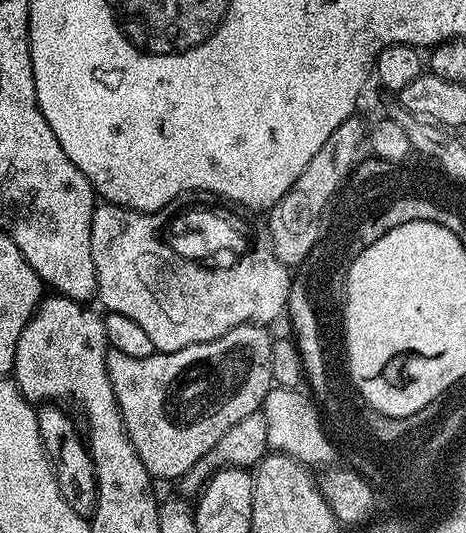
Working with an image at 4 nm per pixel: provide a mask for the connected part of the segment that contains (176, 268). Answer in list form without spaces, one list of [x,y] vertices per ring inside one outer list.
[[[110,203],[96,204],[93,211],[93,223],[91,224],[91,246],[93,247],[93,267],[97,271],[97,301],[104,305],[107,313],[116,313],[117,315],[129,315],[129,319],[134,319],[141,328],[149,335],[149,340],[153,342],[153,347],[160,353],[172,353],[173,351],[181,351],[190,345],[197,343],[205,343],[217,339],[221,335],[225,335],[229,331],[233,331],[233,327],[241,327],[242,325],[261,325],[270,326],[270,321],[275,321],[279,316],[288,312],[287,300],[290,295],[290,285],[292,280],[292,270],[281,263],[281,259],[277,259],[277,255],[269,255],[263,249],[259,249],[257,253],[253,253],[251,257],[247,257],[237,269],[233,269],[231,273],[225,273],[225,289],[219,291],[217,289],[205,289],[205,287],[193,287],[191,293],[187,291],[187,279],[183,277],[183,263],[181,259],[184,250],[182,248],[171,245],[171,223],[169,223],[169,207],[166,205],[164,209],[158,209],[156,213],[139,213],[136,209],[126,209],[120,205],[112,205]]]

